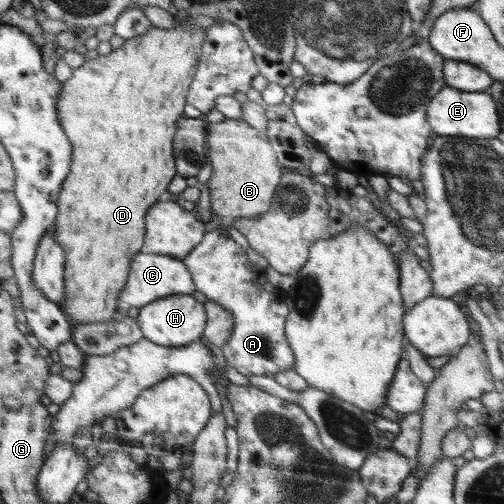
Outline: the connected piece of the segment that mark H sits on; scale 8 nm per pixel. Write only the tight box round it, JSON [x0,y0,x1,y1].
[135,294,206,347]

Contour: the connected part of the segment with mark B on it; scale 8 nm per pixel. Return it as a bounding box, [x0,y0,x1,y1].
[205,118,284,231]

